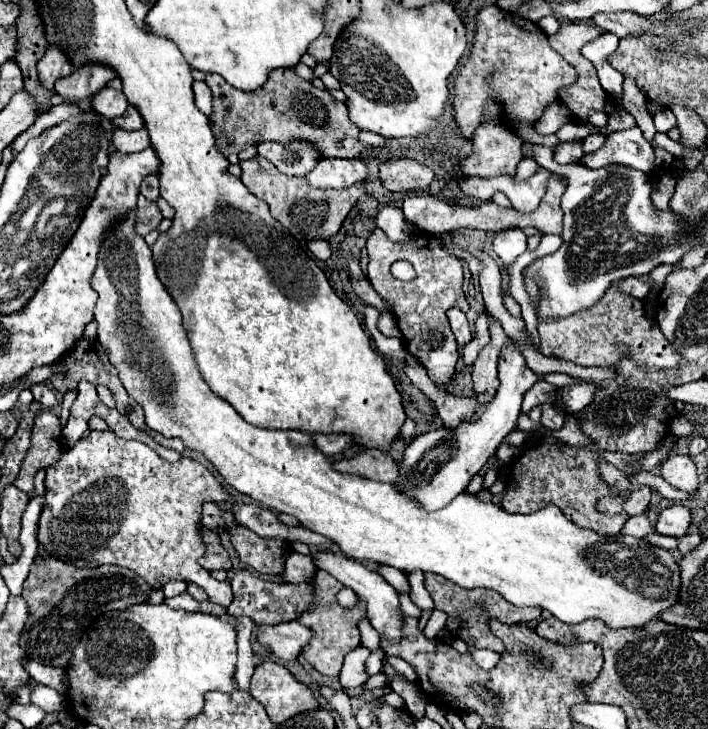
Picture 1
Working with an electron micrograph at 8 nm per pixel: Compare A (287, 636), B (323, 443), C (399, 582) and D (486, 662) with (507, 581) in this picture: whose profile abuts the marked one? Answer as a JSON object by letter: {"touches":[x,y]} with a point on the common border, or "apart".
{"A":"apart","B":{"touches":[318,447]},"C":{"touches":[394,568]},"D":"apart"}

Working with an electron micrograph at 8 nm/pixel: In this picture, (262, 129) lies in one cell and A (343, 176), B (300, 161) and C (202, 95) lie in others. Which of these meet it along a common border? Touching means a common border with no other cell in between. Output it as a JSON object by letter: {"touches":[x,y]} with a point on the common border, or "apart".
{"A":{"touches":[344,158]},"B":{"touches":[290,142]},"C":{"touches":[211,96]}}

